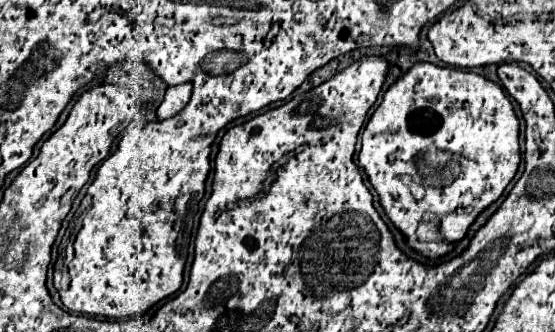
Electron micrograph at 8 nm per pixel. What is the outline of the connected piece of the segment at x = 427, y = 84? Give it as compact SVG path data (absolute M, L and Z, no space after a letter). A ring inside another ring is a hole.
M418 61L388 87L382 103L372 113L362 133L358 163L376 189L390 221L408 237L410 247L426 257L440 257L454 249L476 215L496 201L512 181L520 165L518 117L498 83L469 70ZM408 183L422 185L424 197L416 199Z

